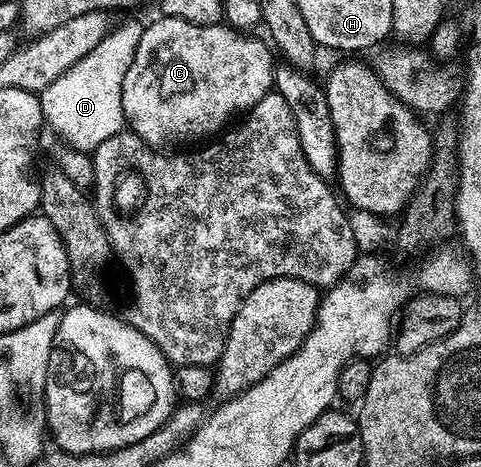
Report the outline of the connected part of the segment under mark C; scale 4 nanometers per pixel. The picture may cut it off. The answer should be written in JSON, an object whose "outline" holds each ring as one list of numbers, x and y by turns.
{"outline":[[158,16,158,19,156,19,155,22,151,24,151,26,147,25,145,29,143,29,142,35,140,36,140,44,136,48,136,56,132,56,132,68,128,68,128,76,124,76,124,88,122,89,122,116,125,125,129,127,129,129,133,130,136,136,140,136,140,140,144,140,145,142,147,142,147,144,151,146,151,148,182,148,185,147,182,146,185,144,185,142,199,141,198,143,201,143,203,141,203,139,201,140,202,134,214,134,217,132,218,129,220,129,219,131,221,131,223,127,227,125,227,123,225,124,225,122,228,121,229,118,233,116,233,114,239,113,238,115,241,115,243,112,249,112,250,109,252,109,253,106,255,106,255,104,257,104,257,102,261,100,263,96,265,96,265,94,271,93,274,84,274,68,276,65,276,58,274,59,273,56,270,55,270,52,272,53,271,47,269,45,267,45,268,47,266,47,265,44,262,43,261,40,258,38,250,37,254,36,247,36,245,33,239,32,226,24,219,24,217,26,197,26,196,24,192,24,188,20,180,20,179,18,168,18,165,16]]}

